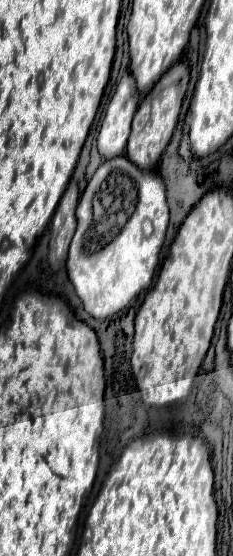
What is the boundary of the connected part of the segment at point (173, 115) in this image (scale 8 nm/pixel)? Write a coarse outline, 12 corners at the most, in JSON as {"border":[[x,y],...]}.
{"border":[[189,66],[153,86],[133,118],[127,158],[157,168],[179,122]]}

